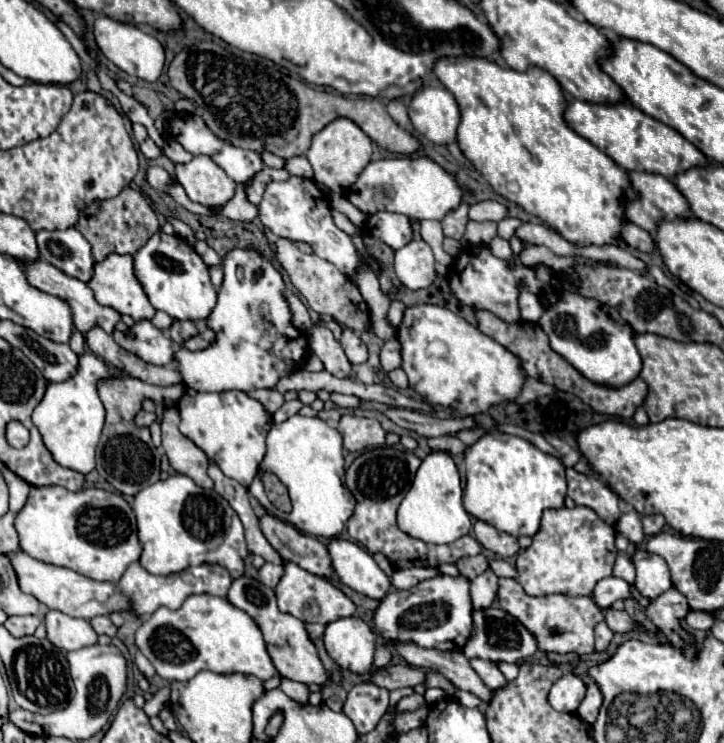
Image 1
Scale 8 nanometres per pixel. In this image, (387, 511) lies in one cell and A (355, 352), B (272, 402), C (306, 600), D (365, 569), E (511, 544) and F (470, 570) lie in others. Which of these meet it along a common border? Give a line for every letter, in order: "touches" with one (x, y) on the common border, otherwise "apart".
A: apart
B: apart
C: apart
D: touches (361, 545)
E: touches (477, 540)
F: touches (466, 555)

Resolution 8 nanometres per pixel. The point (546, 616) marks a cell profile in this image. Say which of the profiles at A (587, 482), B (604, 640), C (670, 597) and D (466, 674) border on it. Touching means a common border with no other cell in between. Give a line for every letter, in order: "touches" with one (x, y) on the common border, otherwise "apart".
A: apart
B: touches (594, 633)
C: apart
D: apart

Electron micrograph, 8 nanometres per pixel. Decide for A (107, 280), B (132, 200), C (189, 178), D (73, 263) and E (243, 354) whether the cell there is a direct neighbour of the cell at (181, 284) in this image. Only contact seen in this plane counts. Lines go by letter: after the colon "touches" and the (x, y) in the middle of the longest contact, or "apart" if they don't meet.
A: touches (142, 284)
B: touches (146, 242)
C: apart
D: apart
E: touches (214, 306)

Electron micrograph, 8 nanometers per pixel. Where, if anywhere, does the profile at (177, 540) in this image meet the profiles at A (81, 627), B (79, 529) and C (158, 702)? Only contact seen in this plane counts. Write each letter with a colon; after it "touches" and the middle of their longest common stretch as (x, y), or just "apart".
A: apart
B: touches (136, 530)
C: apart

